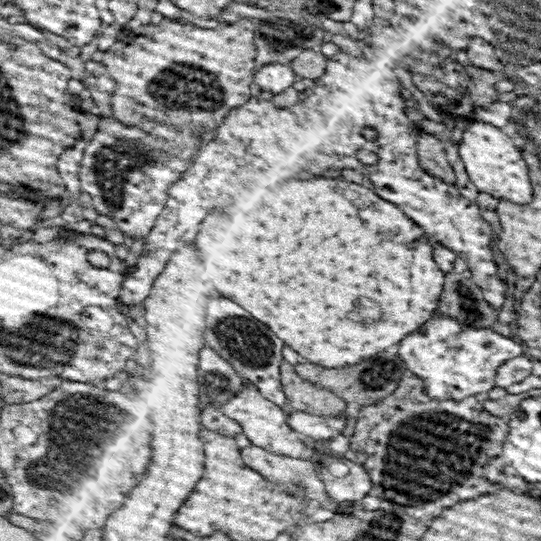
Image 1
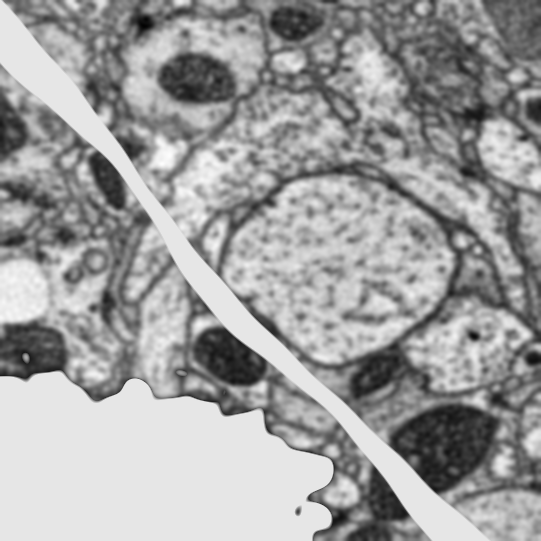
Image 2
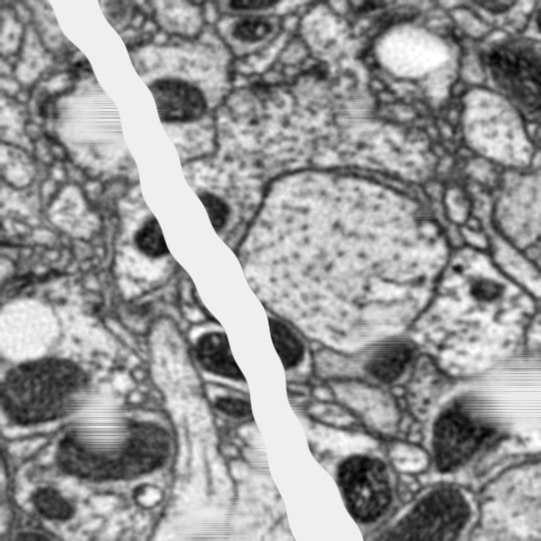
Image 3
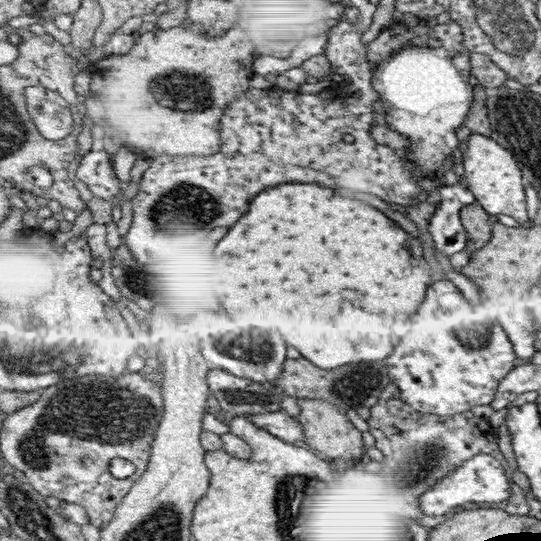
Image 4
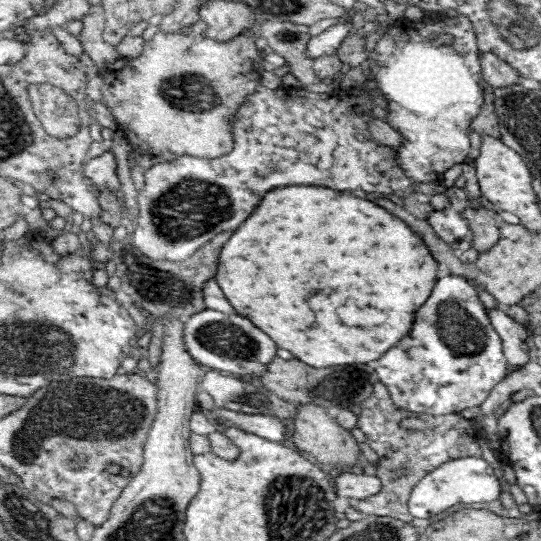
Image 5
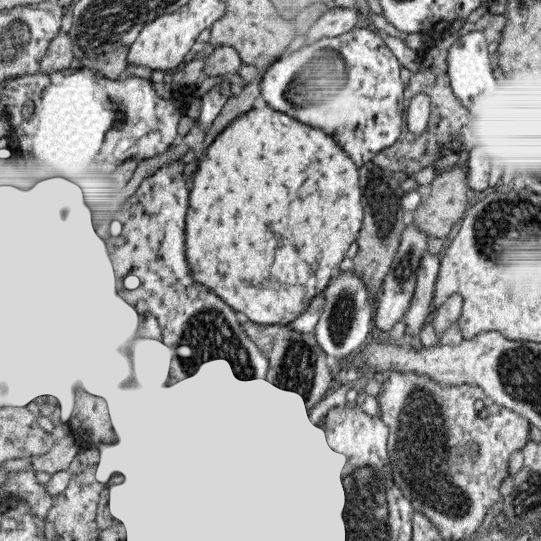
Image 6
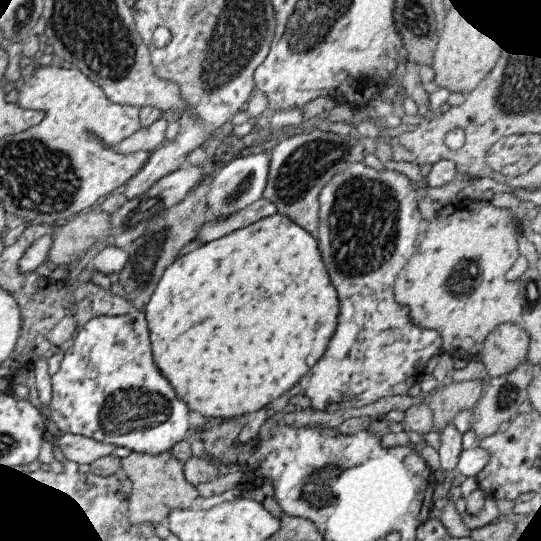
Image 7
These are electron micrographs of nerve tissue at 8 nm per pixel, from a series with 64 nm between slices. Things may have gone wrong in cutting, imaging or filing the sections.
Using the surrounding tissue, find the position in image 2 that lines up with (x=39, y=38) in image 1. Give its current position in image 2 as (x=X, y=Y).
(x=58, y=19)

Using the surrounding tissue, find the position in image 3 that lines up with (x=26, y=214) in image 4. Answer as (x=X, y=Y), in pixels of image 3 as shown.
(x=13, y=263)

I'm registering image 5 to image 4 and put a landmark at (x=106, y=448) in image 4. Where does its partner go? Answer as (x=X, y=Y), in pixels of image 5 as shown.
(x=98, y=449)

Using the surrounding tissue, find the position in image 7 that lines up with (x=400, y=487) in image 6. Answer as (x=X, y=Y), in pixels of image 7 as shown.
(x=273, y=18)

